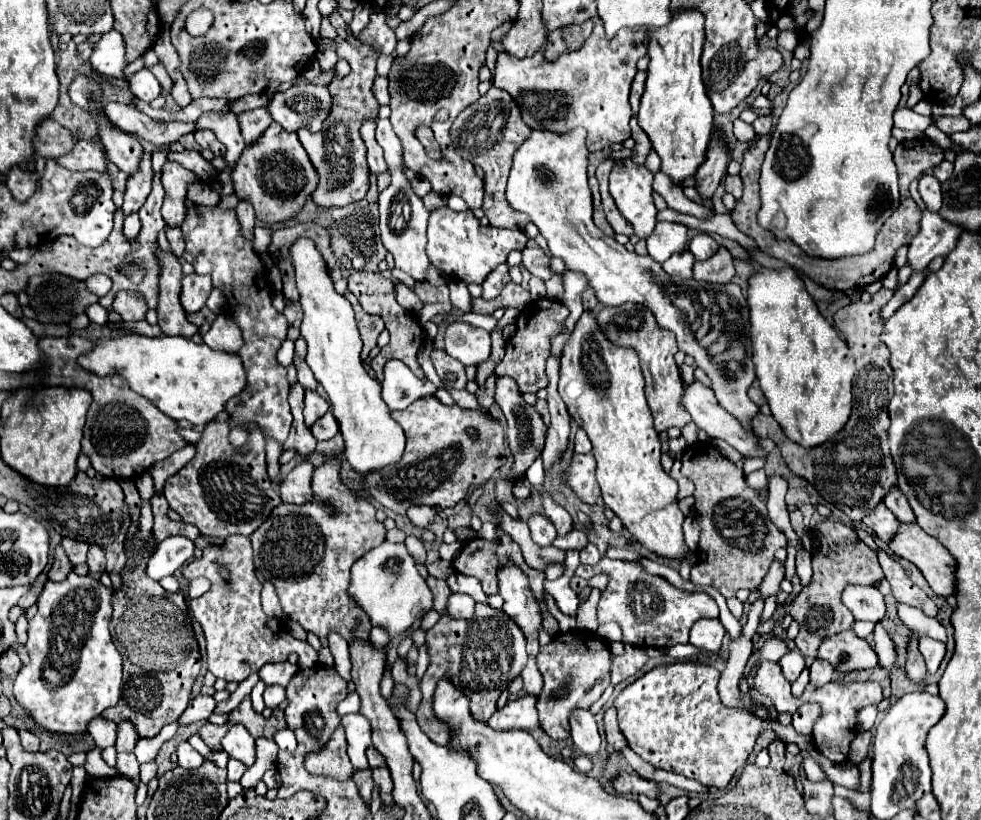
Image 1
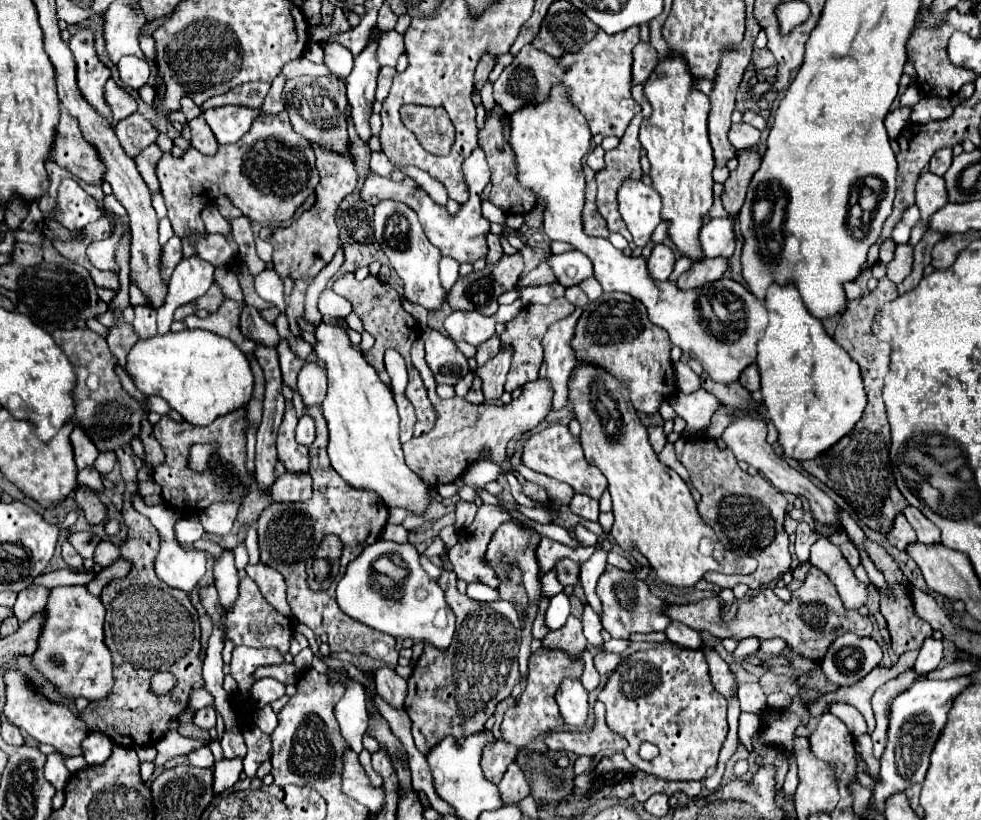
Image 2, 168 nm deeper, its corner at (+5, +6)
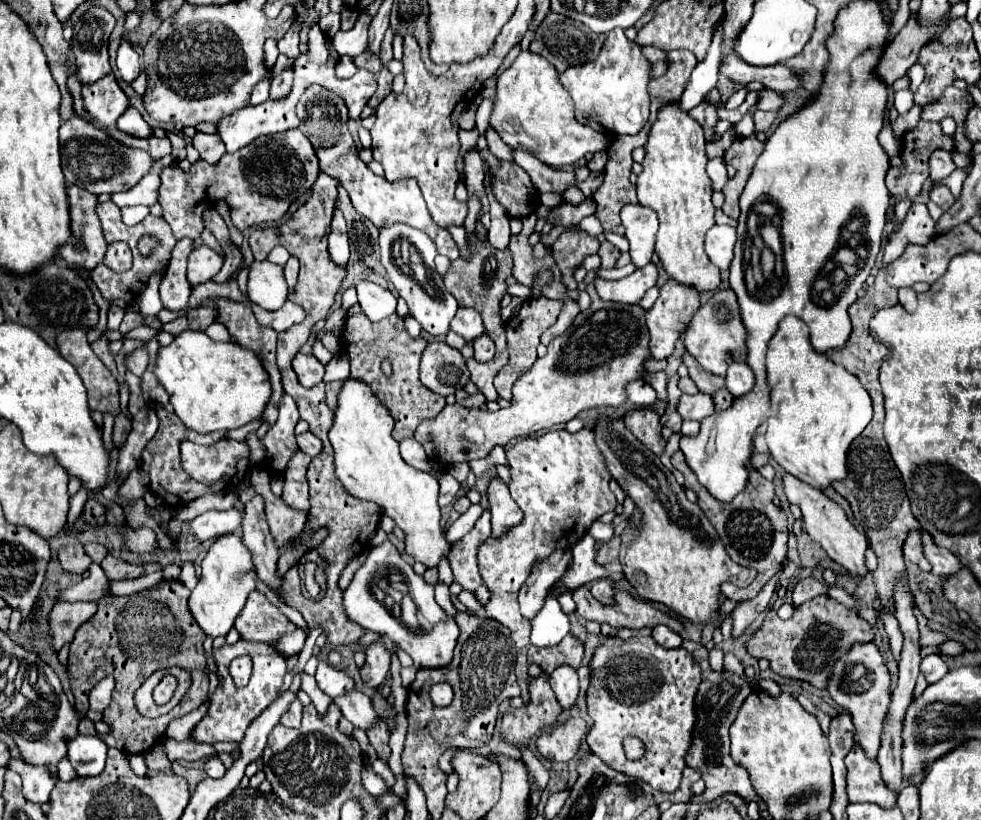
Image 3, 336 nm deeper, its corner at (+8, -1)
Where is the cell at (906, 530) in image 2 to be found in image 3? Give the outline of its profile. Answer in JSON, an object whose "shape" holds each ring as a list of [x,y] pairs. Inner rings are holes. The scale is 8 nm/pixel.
{"shape":[[[910,531],[910,535],[906,537],[906,543],[902,547],[902,553],[904,553],[904,559],[916,563],[922,571],[930,571],[930,563],[924,559],[922,555],[922,541],[920,541],[920,533],[918,531]]]}

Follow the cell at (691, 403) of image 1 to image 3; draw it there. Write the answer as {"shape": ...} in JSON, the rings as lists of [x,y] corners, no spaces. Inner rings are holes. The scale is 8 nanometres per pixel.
{"shape":[[[784,473],[782,477],[782,485],[784,485],[784,493],[788,497],[790,503],[796,503],[802,509],[802,521],[804,521],[804,531],[810,535],[812,541],[820,543],[822,549],[842,567],[846,567],[850,573],[856,575],[866,575],[866,567],[864,567],[864,551],[868,549],[866,545],[866,535],[858,533],[854,529],[854,525],[848,521],[844,509],[828,499],[822,491],[810,487],[808,483],[802,483],[800,479],[794,479],[790,473]]]}

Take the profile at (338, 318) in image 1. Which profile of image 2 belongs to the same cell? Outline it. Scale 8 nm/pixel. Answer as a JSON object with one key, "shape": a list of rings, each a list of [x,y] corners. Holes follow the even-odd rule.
{"shape":[[[321,322],[315,330],[315,336],[317,336],[317,346],[313,350],[317,352],[317,358],[325,364],[327,380],[329,380],[327,398],[323,400],[321,408],[327,420],[327,428],[329,428],[327,454],[329,454],[331,466],[349,486],[357,490],[377,492],[387,504],[387,508],[405,508],[409,514],[423,516],[427,506],[431,504],[429,494],[433,492],[433,488],[425,484],[423,478],[405,464],[405,456],[403,456],[401,442],[399,442],[399,414],[397,414],[393,392],[379,380],[377,372],[373,370],[373,366],[365,362],[363,354],[351,346],[349,336],[345,334],[343,328]]]}

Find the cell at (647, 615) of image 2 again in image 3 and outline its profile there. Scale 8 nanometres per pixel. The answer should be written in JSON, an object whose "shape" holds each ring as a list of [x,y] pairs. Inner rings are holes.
{"shape":[[[600,579],[590,587],[590,593],[594,599],[598,599],[604,605],[614,605],[614,585],[610,579]]]}

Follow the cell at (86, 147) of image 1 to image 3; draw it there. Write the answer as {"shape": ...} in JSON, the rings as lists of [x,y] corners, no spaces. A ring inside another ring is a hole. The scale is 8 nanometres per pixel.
{"shape":[[[66,183],[66,190],[71,211],[72,237],[66,241],[66,245],[62,249],[58,249],[58,253],[62,255],[62,259],[68,265],[80,265],[80,267],[86,267],[88,271],[92,271],[96,267],[96,263],[104,259],[104,253],[106,253],[106,239],[102,235],[102,227],[95,211],[98,204],[97,197],[85,189],[69,183]],[[76,243],[82,243],[82,249],[76,249]]]}

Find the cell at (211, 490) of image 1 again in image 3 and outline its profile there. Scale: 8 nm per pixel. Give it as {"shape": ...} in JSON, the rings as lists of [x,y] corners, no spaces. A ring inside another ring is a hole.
{"shape":[[[158,407],[158,419],[160,419],[160,427],[158,427],[156,435],[148,441],[148,445],[142,453],[142,465],[140,465],[140,469],[144,473],[148,469],[152,493],[162,497],[168,507],[180,507],[180,505],[186,505],[186,503],[202,497],[202,495],[224,491],[226,485],[228,485],[228,479],[220,479],[220,483],[214,483],[214,487],[204,487],[204,483],[194,481],[186,471],[182,471],[182,467],[180,467],[180,443],[182,441],[192,441],[192,443],[198,443],[198,445],[210,446],[216,443],[218,439],[224,439],[228,431],[214,431],[214,433],[206,433],[206,435],[190,431],[182,425],[182,421],[174,413],[166,411],[162,407]]]}

